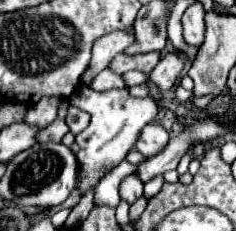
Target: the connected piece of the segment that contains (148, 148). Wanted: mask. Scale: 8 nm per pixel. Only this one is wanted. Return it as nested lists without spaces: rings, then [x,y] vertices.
[[[147,124],[135,142],[135,148],[143,156],[155,156],[169,142],[169,132],[161,124]]]

